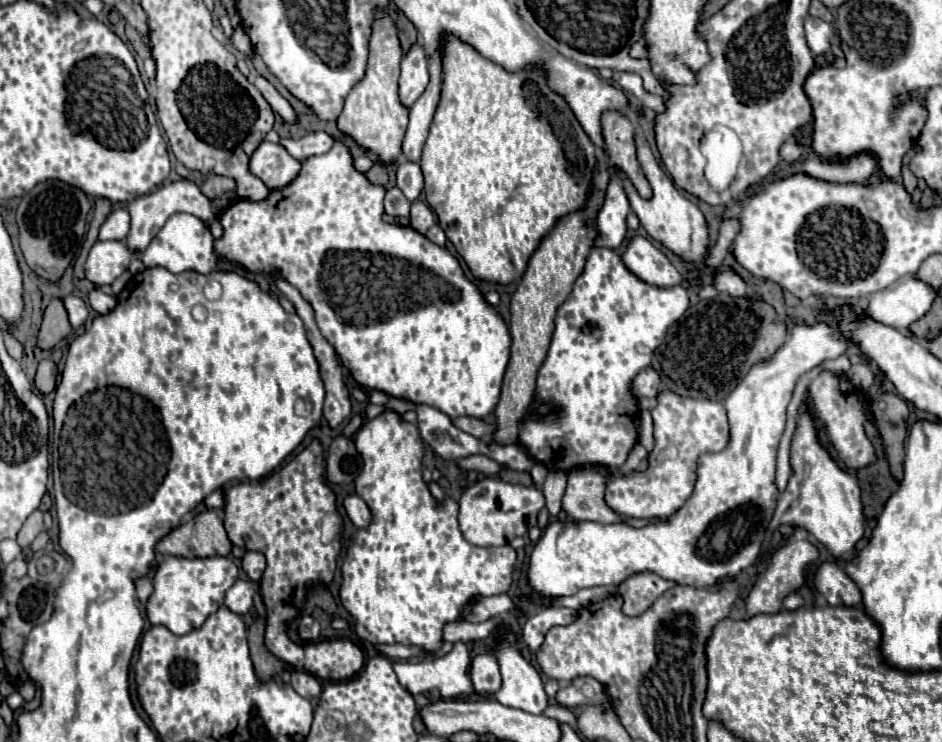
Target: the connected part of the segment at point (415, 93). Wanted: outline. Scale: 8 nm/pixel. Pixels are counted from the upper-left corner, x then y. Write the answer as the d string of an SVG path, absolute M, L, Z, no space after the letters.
M414 45L402 57L402 75L400 75L400 101L406 109L410 109L416 99L426 91L430 83L428 73L428 57L422 45Z

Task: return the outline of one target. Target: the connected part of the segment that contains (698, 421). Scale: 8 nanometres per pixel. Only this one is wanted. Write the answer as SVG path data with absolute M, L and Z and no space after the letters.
M660 391L658 407L652 411L656 447L648 455L648 469L614 477L606 487L606 503L626 517L670 517L694 493L698 459L706 453L718 453L730 443L730 423L726 409L718 401L700 401Z

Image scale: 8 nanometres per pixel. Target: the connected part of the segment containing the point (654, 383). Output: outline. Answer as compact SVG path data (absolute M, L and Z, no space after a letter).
M648 367L646 371L638 373L638 379L634 379L634 393L638 397L654 397L658 393L658 385L660 385L660 375Z

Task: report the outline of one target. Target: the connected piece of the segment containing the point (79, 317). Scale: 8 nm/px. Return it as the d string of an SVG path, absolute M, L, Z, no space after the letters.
M68 295L64 297L64 303L66 303L66 309L68 309L68 317L70 317L70 325L74 329L82 327L88 319L88 305L82 297L76 297L76 295Z

